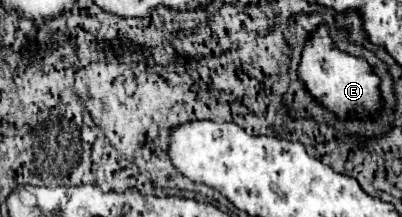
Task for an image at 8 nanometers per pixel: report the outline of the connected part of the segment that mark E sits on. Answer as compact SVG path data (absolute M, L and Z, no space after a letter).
M320 26L318 32L308 40L302 62L300 62L300 78L304 80L308 92L318 98L324 106L334 110L340 118L346 118L348 112L356 114L370 114L380 108L380 96L378 96L378 76L370 70L370 66L362 58L348 56L332 46L328 28Z

